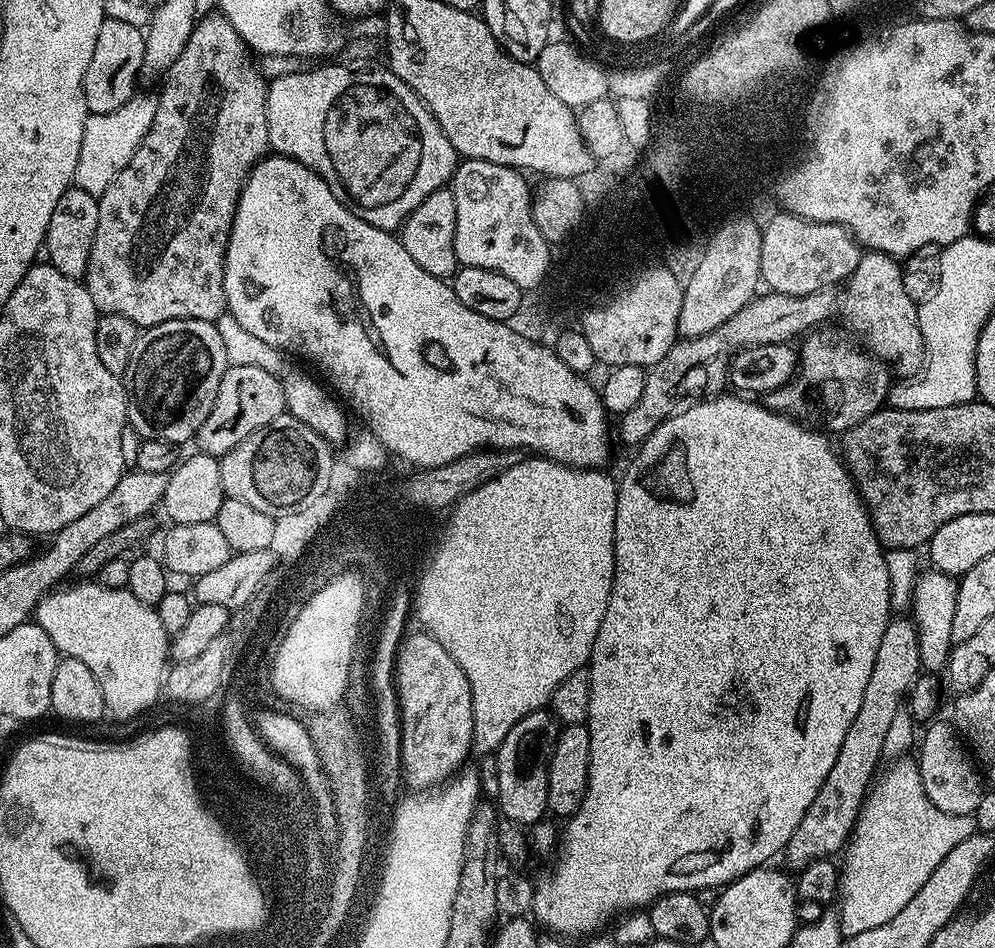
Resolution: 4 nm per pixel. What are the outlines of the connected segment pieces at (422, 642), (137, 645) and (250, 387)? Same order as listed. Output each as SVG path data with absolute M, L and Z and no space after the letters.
M423 630L405 635L397 650L395 683L399 700L401 726L400 767L402 780L412 790L427 790L443 785L465 767L468 755L473 755L474 710L472 709L472 684L466 678L462 666L434 637Z
M95 582L72 584L69 588L57 586L47 592L38 603L34 613L34 623L42 626L50 634L57 653L61 657L78 658L78 662L88 667L90 674L98 678L102 686L102 698L105 709L120 720L128 720L139 712L144 712L159 696L162 696L162 685L166 680L166 669L170 664L170 637L162 630L155 607L143 604L127 588L111 588Z
M231 365L222 374L222 382L218 382L218 394L214 398L214 407L206 422L198 430L194 444L207 456L222 457L242 438L254 434L266 422L285 415L284 388L281 381L274 374L262 370L262 366Z

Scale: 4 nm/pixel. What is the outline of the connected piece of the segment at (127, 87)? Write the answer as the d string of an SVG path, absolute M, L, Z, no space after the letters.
M107 18L98 30L98 42L94 42L94 54L84 75L86 106L91 114L110 114L118 106L126 106L131 96L137 95L136 79L141 79L142 54L144 53L144 28L130 26L130 22L118 22Z

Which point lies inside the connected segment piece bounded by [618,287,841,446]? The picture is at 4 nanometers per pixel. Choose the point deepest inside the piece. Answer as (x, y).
(696, 368)

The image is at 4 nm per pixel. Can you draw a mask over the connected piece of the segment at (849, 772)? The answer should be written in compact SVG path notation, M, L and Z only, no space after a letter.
M908 618L889 619L882 634L882 642L878 642L878 658L874 658L874 671L870 673L862 706L854 717L854 722L850 722L850 730L846 730L842 750L838 750L838 758L834 761L830 774L826 774L822 790L818 790L814 802L810 802L806 818L798 822L798 830L794 830L790 838L786 849L789 869L803 870L815 860L823 860L836 854L832 852L845 851L846 845L852 839L852 832L856 829L856 820L859 819L868 793L877 779L876 767L884 760L883 747L890 722L905 707L906 697L921 674L915 623Z

